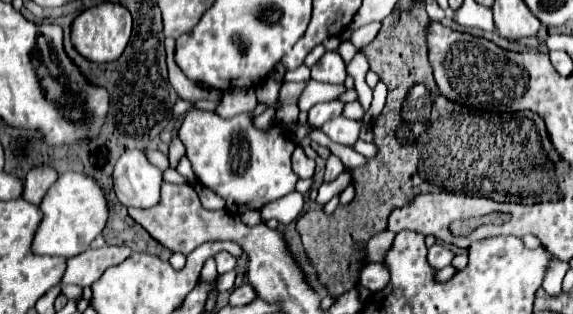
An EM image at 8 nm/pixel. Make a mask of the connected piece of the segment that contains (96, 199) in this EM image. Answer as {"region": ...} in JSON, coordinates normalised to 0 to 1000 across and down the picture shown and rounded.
{"region":[[[113,548],[86,599],[79,631],[68,650],[75,675],[75,707],[61,739],[54,803],[72,815],[106,815],[124,822],[155,790],[159,764],[176,745],[187,707],[187,643],[173,592],[138,548]]]}

